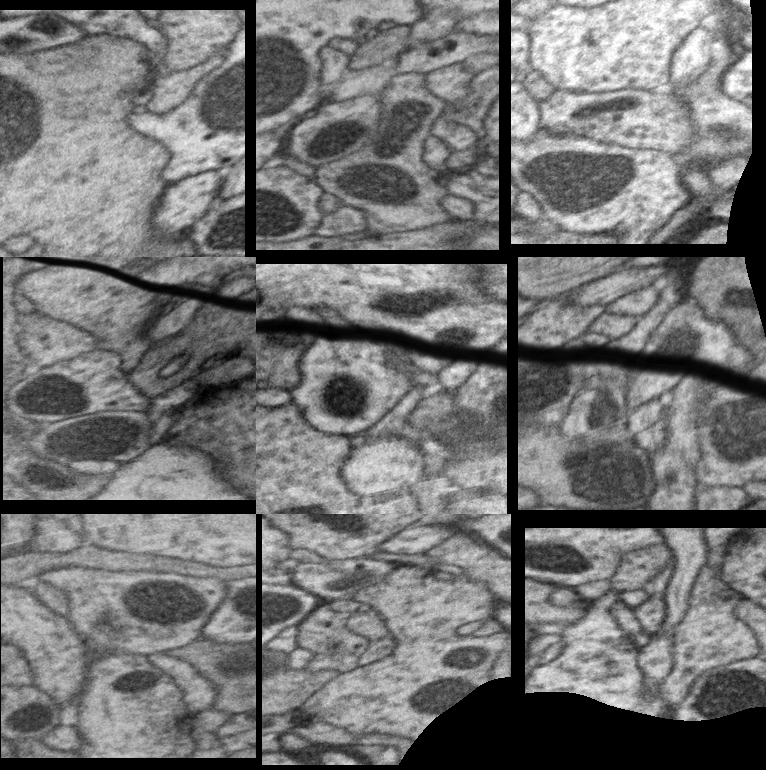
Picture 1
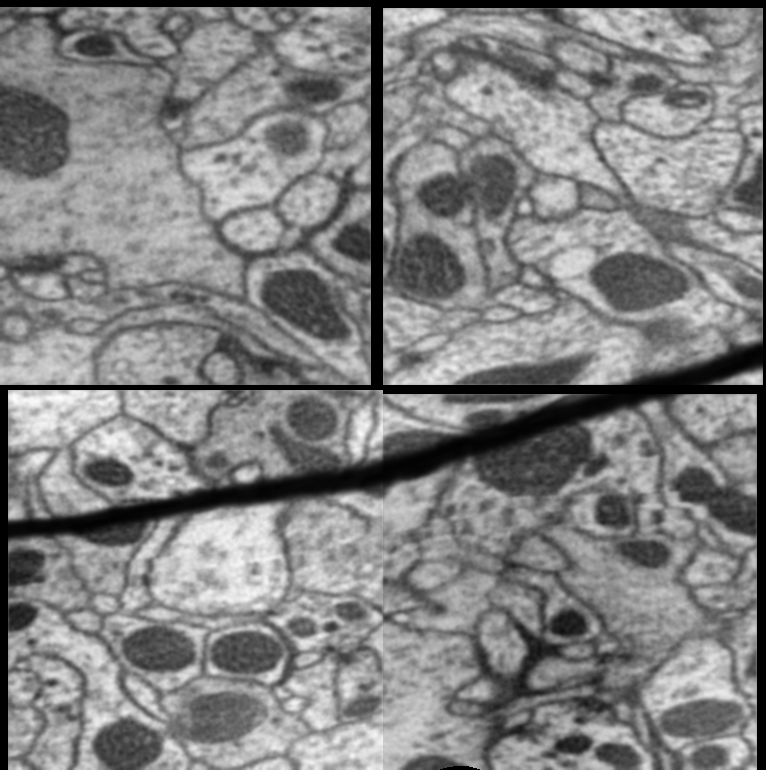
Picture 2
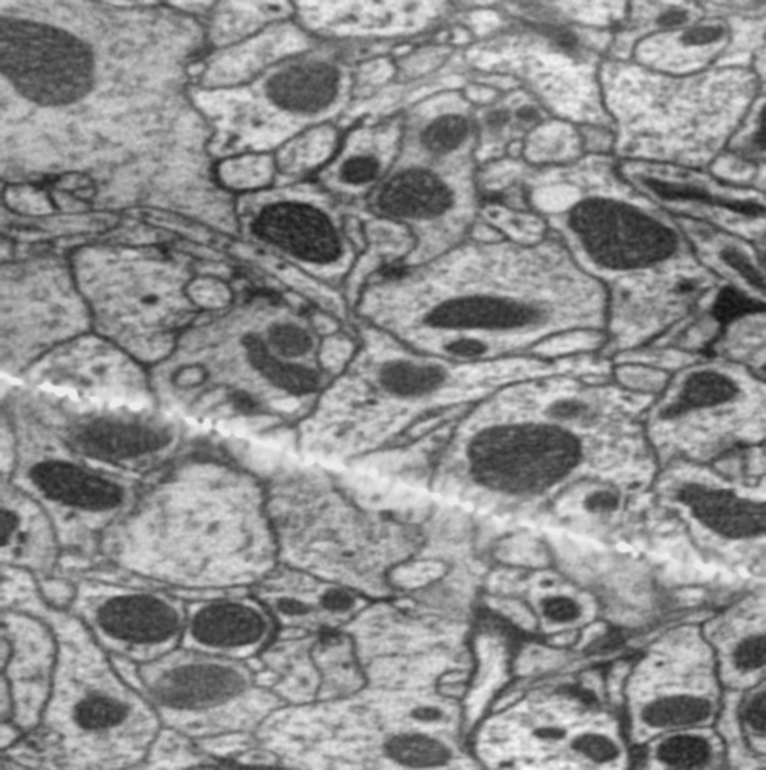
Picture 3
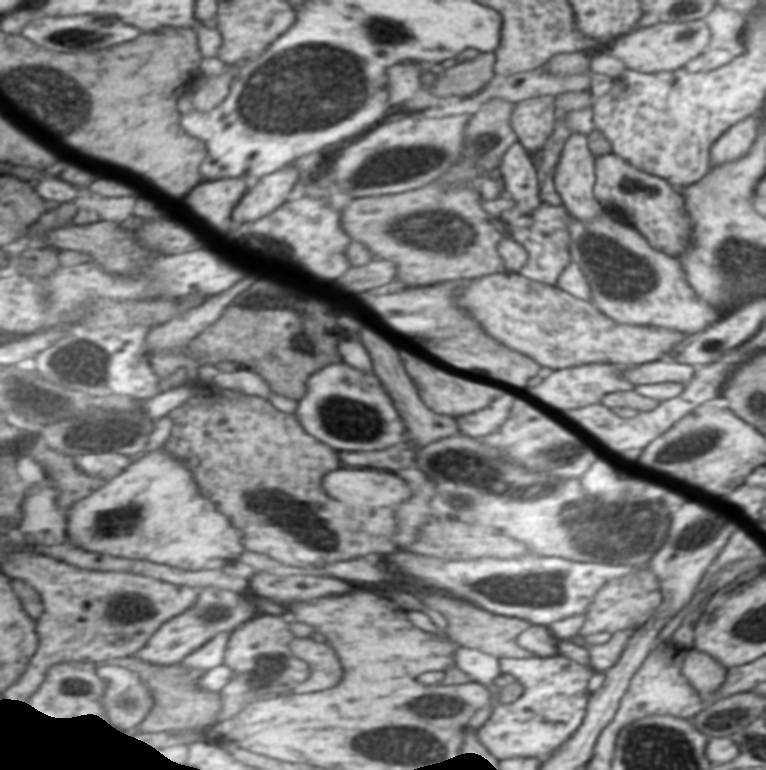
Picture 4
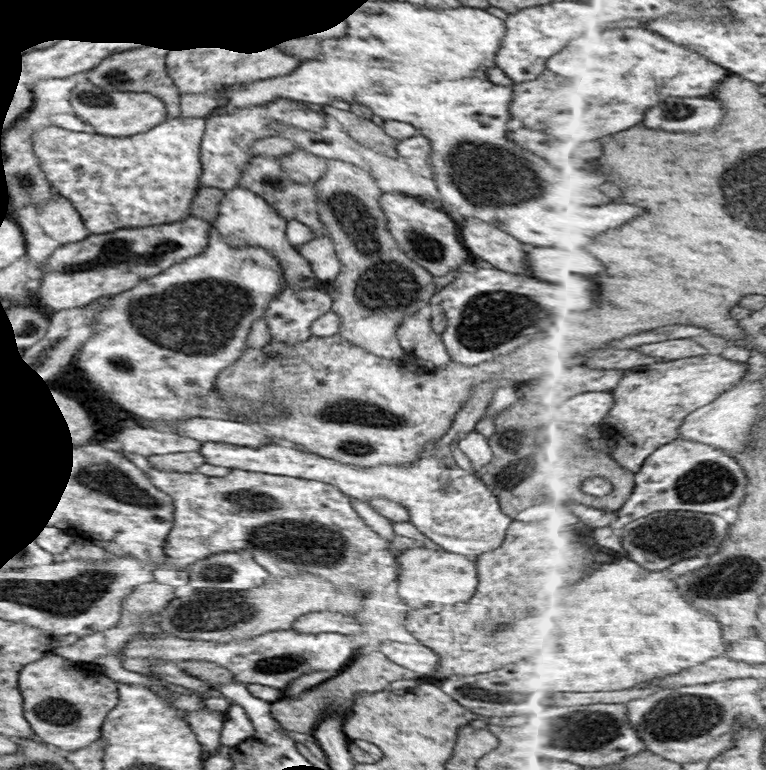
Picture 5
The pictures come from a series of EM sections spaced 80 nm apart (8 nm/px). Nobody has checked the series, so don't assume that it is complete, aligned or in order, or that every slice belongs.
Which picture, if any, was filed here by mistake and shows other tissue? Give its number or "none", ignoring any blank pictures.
none

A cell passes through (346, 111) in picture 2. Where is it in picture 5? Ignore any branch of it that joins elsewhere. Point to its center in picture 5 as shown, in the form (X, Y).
(415, 151)

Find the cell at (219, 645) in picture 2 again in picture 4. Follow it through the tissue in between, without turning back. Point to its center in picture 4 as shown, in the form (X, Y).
(214, 611)

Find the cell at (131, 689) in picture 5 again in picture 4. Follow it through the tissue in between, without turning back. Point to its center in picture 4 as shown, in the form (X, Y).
(656, 686)

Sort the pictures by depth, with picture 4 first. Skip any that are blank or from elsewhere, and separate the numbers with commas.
4, 1, 5, 3, 2

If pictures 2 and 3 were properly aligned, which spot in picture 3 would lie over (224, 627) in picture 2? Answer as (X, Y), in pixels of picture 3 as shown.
(209, 598)

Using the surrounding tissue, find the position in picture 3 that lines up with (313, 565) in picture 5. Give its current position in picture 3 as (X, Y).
(505, 481)

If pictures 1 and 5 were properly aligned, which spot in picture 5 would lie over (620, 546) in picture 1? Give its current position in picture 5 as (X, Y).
(228, 653)

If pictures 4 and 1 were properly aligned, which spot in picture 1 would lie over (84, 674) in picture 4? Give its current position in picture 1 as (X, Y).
(141, 670)

